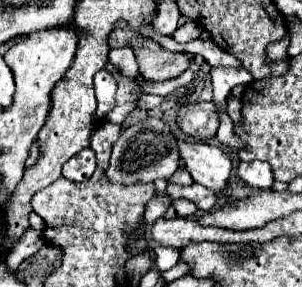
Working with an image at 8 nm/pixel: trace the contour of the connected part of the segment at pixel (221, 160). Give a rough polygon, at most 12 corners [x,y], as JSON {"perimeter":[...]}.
{"perimeter":[[179,140],[197,184],[227,190],[231,158],[221,148]]}

